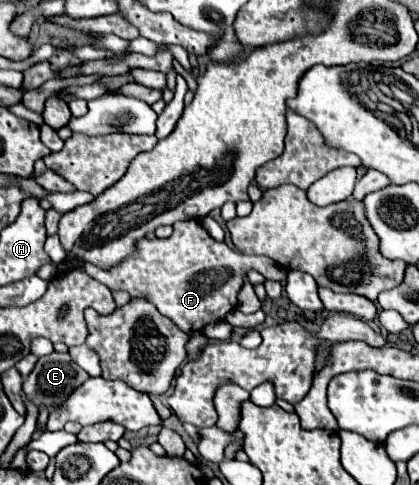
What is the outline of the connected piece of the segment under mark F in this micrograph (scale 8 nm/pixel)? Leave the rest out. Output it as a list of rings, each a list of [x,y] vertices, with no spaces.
[[[189,218],[183,222],[175,222],[175,232],[173,236],[169,236],[167,240],[159,240],[159,238],[143,238],[143,242],[139,244],[139,254],[127,258],[127,262],[123,262],[123,266],[115,266],[115,270],[99,270],[97,266],[87,264],[85,272],[99,280],[101,284],[105,284],[111,292],[115,290],[123,290],[127,292],[131,298],[145,298],[147,302],[155,304],[157,310],[167,316],[169,320],[173,320],[187,336],[187,360],[197,360],[203,352],[203,348],[207,346],[209,338],[203,334],[203,328],[207,324],[215,324],[221,322],[231,310],[237,308],[237,294],[239,288],[243,286],[243,276],[249,270],[257,270],[261,272],[267,280],[277,280],[283,282],[287,278],[287,270],[283,266],[279,266],[277,262],[273,262],[267,256],[247,256],[247,254],[239,254],[233,252],[225,242],[215,242],[207,230],[201,224],[201,218]]]

